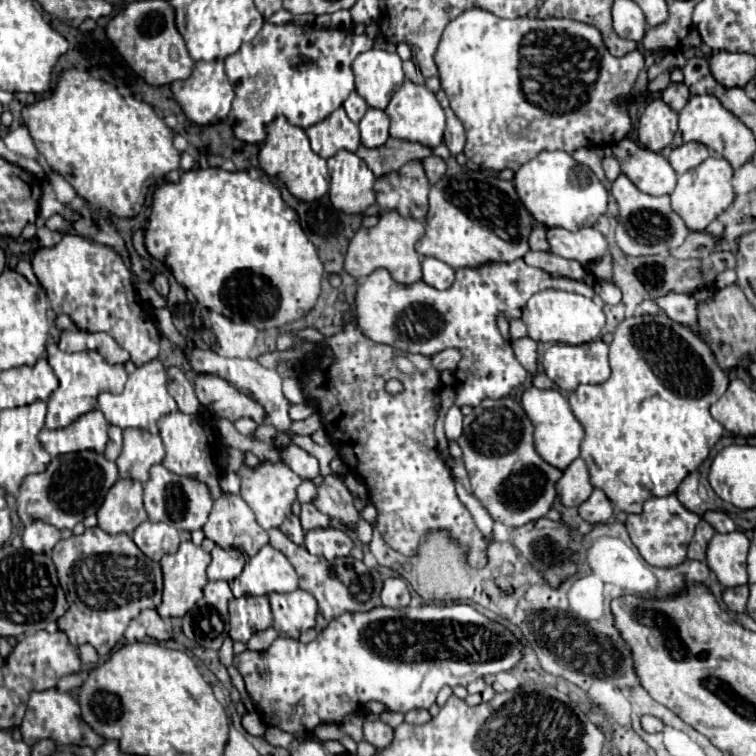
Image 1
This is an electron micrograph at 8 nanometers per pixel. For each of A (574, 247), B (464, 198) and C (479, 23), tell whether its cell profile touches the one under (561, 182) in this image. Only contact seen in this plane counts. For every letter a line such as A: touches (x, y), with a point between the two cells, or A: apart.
A: touches (564, 228)
B: touches (523, 202)
C: touches (543, 151)

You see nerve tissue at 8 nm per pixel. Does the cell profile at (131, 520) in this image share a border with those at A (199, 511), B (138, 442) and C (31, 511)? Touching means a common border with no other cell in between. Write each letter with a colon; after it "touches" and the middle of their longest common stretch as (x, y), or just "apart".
A: touches (143, 502)
B: touches (132, 478)
C: touches (106, 495)

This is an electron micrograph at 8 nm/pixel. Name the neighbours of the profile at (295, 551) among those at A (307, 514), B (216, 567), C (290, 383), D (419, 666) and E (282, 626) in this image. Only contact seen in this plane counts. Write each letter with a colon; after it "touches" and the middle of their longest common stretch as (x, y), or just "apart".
A: apart
B: apart
C: apart
D: touches (352, 612)
E: touches (309, 592)

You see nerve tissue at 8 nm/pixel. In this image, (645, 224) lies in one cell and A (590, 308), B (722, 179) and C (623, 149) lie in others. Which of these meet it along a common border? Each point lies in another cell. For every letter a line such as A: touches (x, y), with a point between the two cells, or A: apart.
A: apart
B: touches (675, 211)
C: touches (639, 188)

